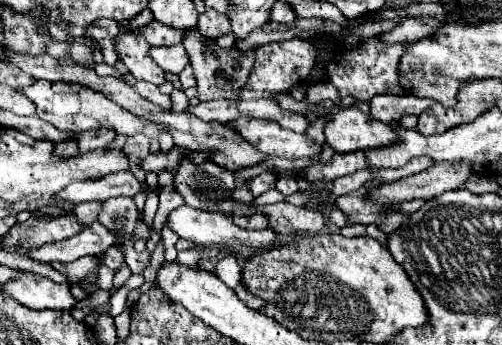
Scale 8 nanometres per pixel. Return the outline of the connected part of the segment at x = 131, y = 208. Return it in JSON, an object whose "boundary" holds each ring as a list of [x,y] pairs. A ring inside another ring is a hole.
{"boundary":[[[116,197],[116,199],[106,199],[102,201],[102,211],[98,215],[98,221],[112,229],[120,237],[120,241],[128,241],[134,231],[138,211],[134,205],[132,197]]]}

